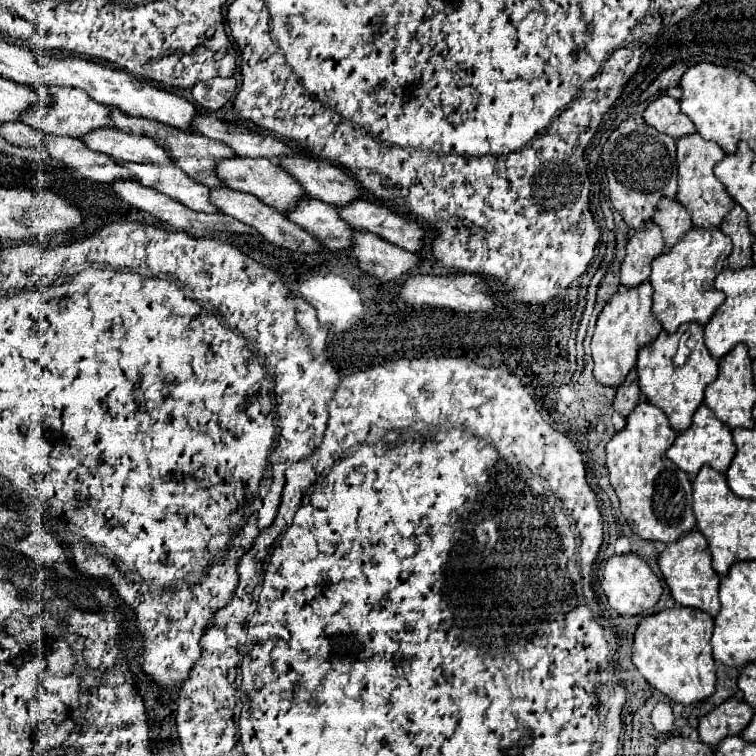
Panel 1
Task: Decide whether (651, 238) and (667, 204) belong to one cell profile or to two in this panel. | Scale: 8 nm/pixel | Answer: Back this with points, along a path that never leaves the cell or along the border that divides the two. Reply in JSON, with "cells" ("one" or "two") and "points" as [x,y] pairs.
{"cells":"two","points":[[653,222],[655,222],[655,224],[658,225],[658,227],[660,227],[661,229],[666,251]]}

